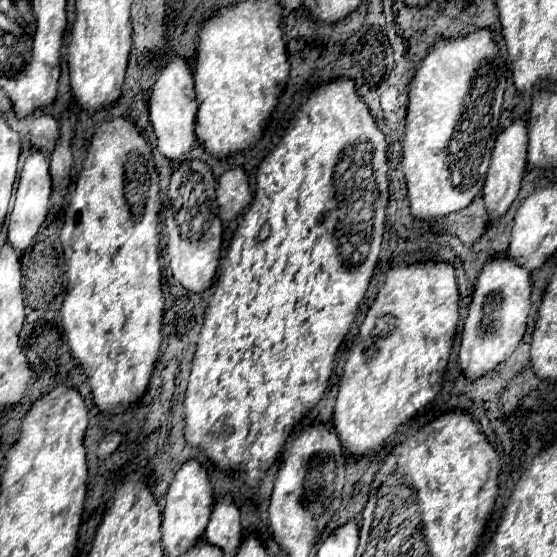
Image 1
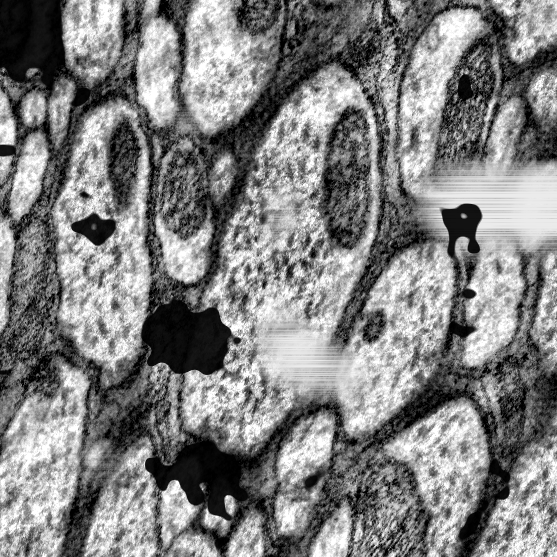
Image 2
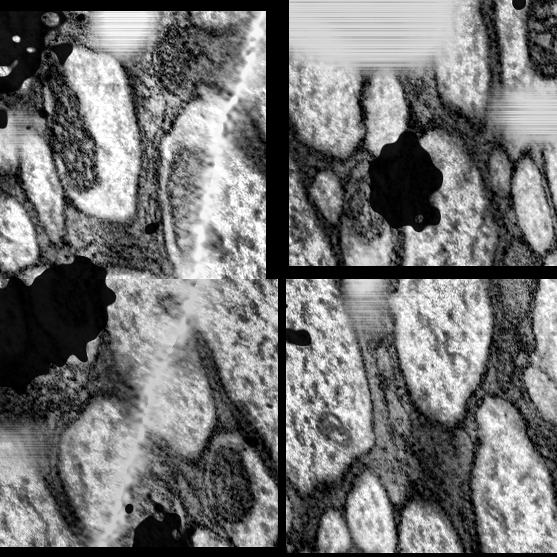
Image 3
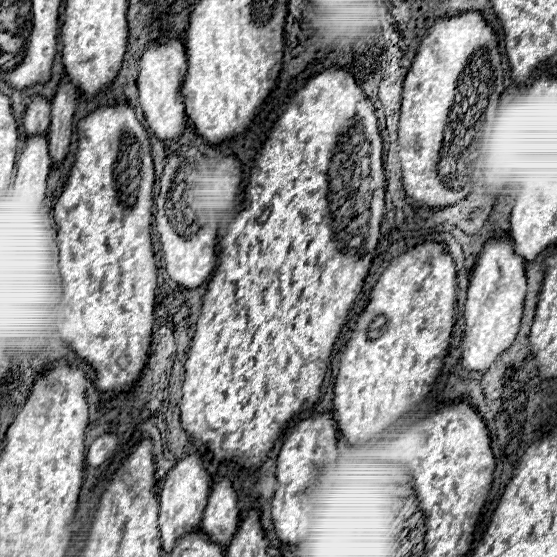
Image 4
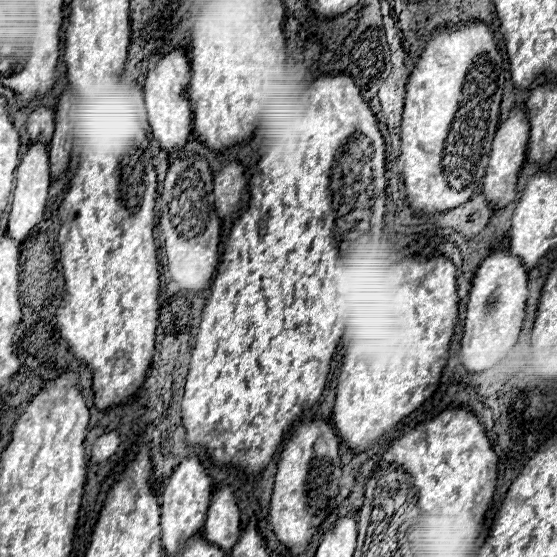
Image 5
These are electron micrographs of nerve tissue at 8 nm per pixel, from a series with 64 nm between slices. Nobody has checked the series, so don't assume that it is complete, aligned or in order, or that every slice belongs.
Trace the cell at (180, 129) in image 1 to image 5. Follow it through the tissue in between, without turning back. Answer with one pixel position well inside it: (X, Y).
(167, 78)

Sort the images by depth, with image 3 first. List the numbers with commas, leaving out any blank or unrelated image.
3, 1, 5, 4, 2

